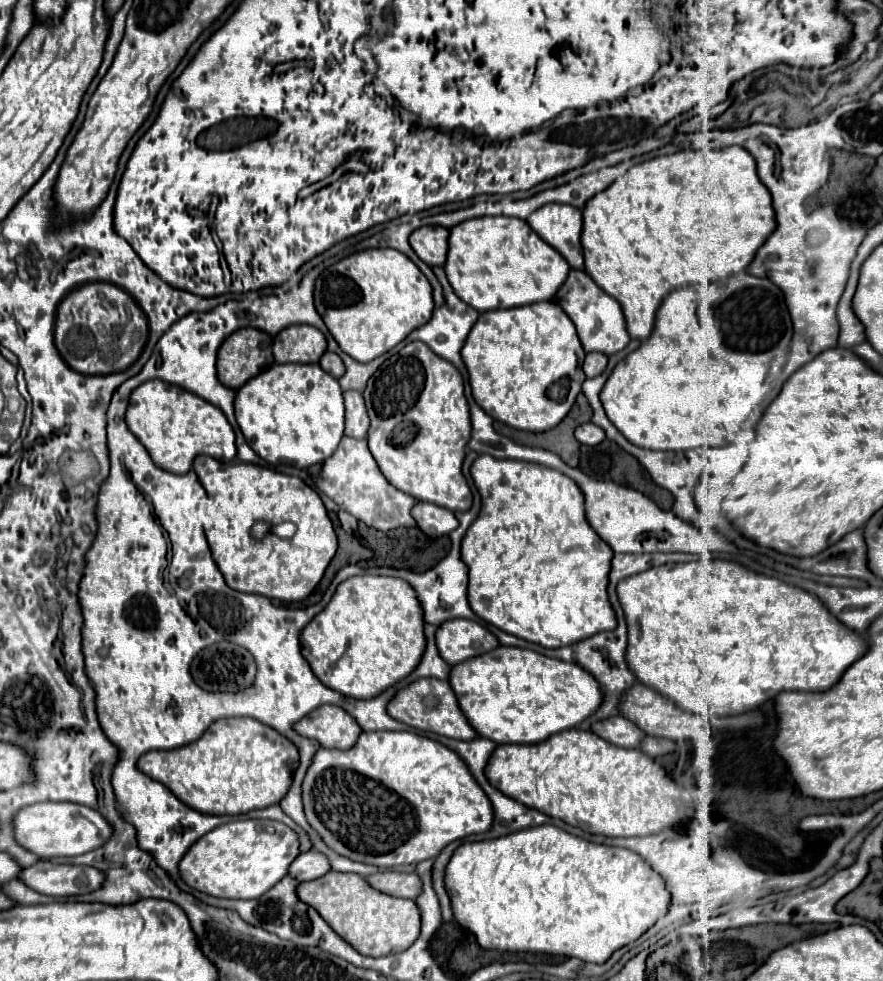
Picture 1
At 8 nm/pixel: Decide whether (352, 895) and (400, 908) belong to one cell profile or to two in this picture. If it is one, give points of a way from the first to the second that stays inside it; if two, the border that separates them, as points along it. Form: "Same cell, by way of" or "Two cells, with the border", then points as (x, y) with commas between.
Same cell, by way of (364, 893), (385, 909)

